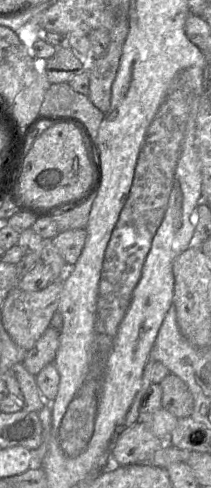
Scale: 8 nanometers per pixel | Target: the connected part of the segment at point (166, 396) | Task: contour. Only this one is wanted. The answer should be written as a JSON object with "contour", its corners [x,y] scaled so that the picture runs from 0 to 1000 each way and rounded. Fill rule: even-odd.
{"contour":[[[801,764],[758,791],[768,795],[768,836],[844,859],[910,857],[919,820],[882,785],[844,770]]]}

